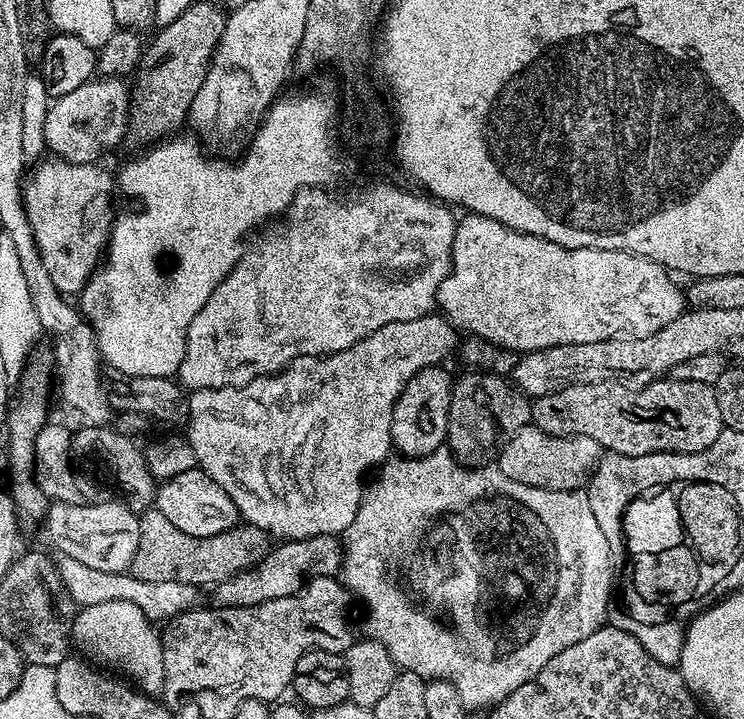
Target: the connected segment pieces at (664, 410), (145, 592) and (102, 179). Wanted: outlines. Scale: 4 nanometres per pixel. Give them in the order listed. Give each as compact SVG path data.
M656 378L645 388L627 388L620 380L568 384L532 400L532 424L551 436L594 438L601 449L641 456L655 452L701 452L725 427L713 385Z
M61 555L58 561L60 580L64 591L76 606L94 606L98 602L131 602L138 606L142 614L153 622L167 622L182 613L197 607L197 585L182 582L142 582L142 578L128 572L103 572L93 570L90 566L82 566L82 562L74 562L74 558Z
M44 158L31 169L23 185L26 218L30 218L30 230L34 230L38 254L42 254L50 282L68 298L82 291L101 267L114 223L114 176L100 167L99 163L72 164L69 160Z

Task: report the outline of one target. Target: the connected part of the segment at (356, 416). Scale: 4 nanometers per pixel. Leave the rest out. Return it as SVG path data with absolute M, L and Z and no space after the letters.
M429 314L422 318L414 318L410 322L390 322L382 326L382 330L374 330L366 338L362 338L354 346L341 352L332 352L329 356L300 356L295 362L271 376L260 376L243 384L241 388L203 388L192 392L188 396L188 419L186 421L186 439L196 455L198 467L204 471L234 502L240 511L241 521L251 527L260 528L268 533L269 537L277 541L301 540L315 536L339 537L354 522L354 514L358 514L360 499L364 497L366 479L364 475L377 466L383 465L393 451L392 446L392 411L410 378L418 374L418 370L430 368L444 362L448 355L455 353L458 348L458 332L447 319L440 314Z

